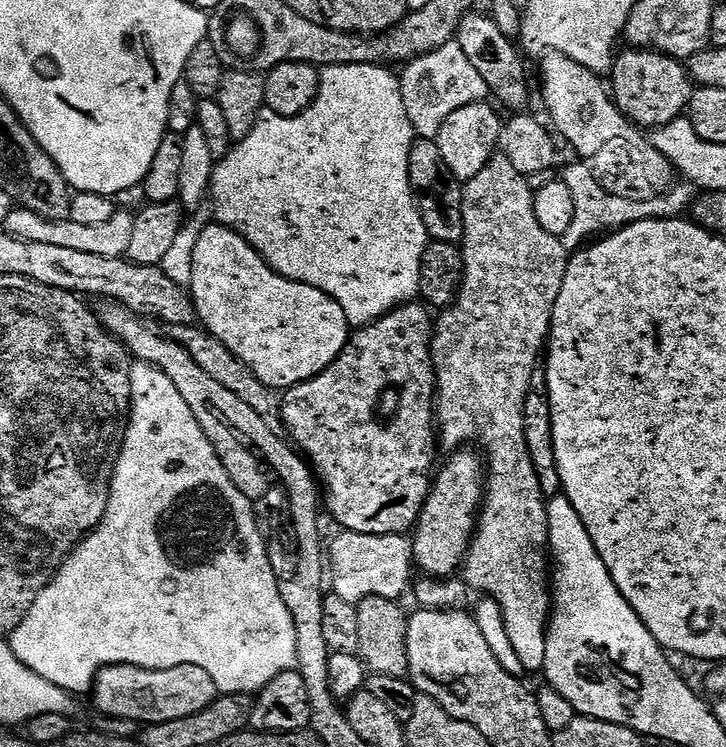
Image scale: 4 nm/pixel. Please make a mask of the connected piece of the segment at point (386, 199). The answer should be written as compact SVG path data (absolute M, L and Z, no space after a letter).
M379 64L330 66L320 73L320 93L300 116L276 115L267 110L260 113L255 128L244 140L217 163L212 175L210 204L214 206L215 221L233 229L250 242L276 273L322 290L346 314L349 325L363 326L380 320L393 308L415 301L420 296L420 267L430 243L424 219L420 213L417 193L410 182L410 150L414 133L412 123L402 102L400 81L395 71Z

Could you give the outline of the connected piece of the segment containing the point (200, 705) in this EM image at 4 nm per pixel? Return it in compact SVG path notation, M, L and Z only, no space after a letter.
M115 664L100 669L92 684L90 699L96 703L101 717L133 719L141 726L178 722L178 718L190 718L190 714L202 714L206 706L216 701L214 678L202 670L202 666L170 666L158 670Z

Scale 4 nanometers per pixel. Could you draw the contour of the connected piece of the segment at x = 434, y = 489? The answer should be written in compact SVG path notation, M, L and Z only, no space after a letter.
M465 446L449 456L452 457L444 465L439 465L440 472L438 468L435 473L410 540L415 567L423 575L433 578L452 578L463 569L468 558L468 547L476 534L480 509L484 507L486 461L483 455Z

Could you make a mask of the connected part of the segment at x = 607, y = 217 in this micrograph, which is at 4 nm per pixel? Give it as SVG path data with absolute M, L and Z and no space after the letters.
M576 163L580 164L572 164L562 173L564 184L570 186L570 194L574 198L574 222L570 224L570 230L566 230L566 234L562 237L564 247L569 250L579 249L581 245L591 241L597 234L608 234L634 222L670 220L679 217L689 211L694 199L693 185L687 182L677 183L671 190L663 192L661 196L656 196L653 200L638 200L624 194L609 192L608 189L601 186L600 179L596 177L596 173L587 163Z

